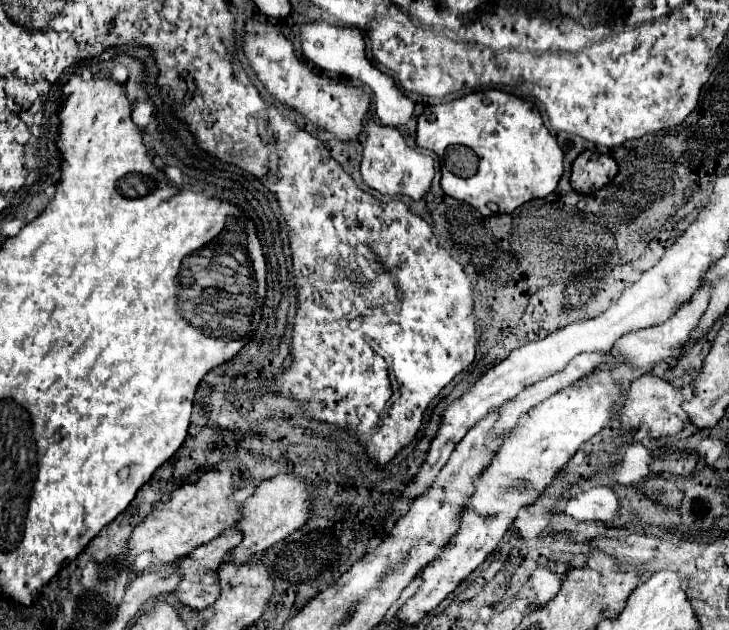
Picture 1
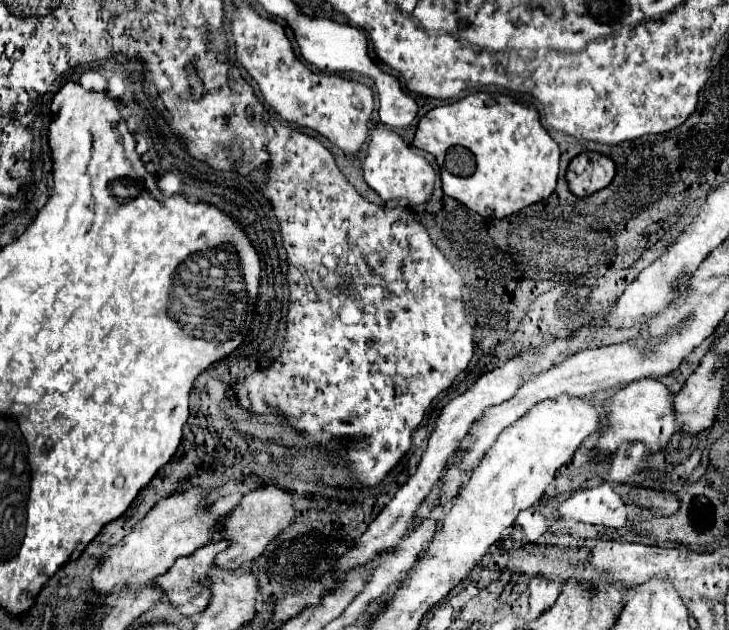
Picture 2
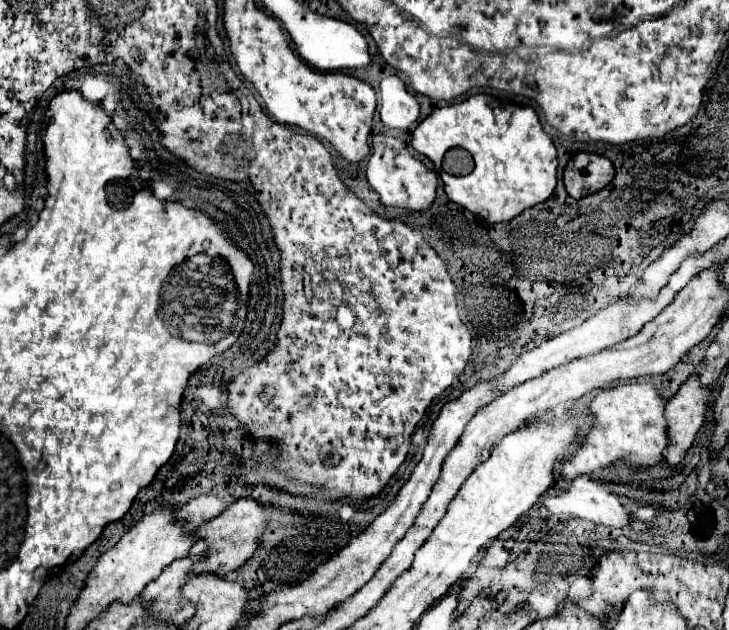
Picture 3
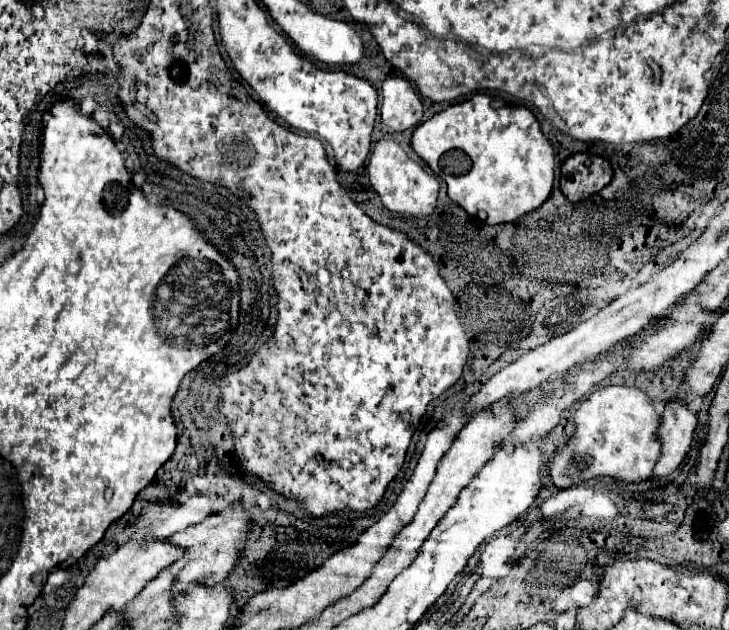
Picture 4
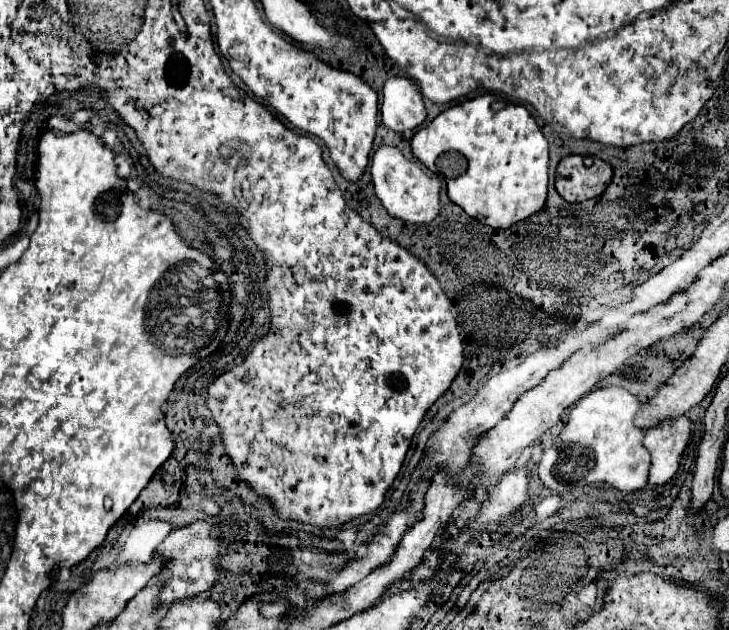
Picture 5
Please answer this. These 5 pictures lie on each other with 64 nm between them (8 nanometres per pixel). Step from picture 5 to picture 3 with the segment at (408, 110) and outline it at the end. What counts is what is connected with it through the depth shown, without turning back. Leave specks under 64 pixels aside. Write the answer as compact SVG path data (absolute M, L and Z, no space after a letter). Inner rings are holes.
M389 76L381 81L380 116L382 122L390 128L406 130L420 116L420 104L416 96L406 90L406 84L397 76Z

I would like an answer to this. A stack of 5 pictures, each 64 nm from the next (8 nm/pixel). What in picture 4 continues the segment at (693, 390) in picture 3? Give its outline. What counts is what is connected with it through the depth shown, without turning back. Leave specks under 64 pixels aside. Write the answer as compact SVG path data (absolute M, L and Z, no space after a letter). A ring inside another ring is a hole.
M672 402L666 406L656 438L660 438L660 456L654 466L654 478L670 476L684 460L696 426L694 412L688 410L684 402Z

